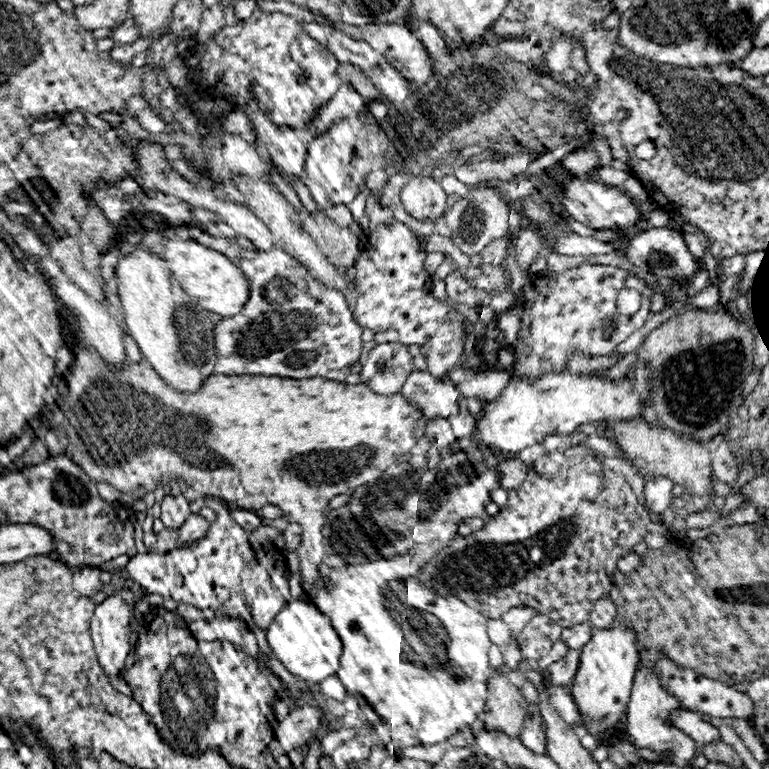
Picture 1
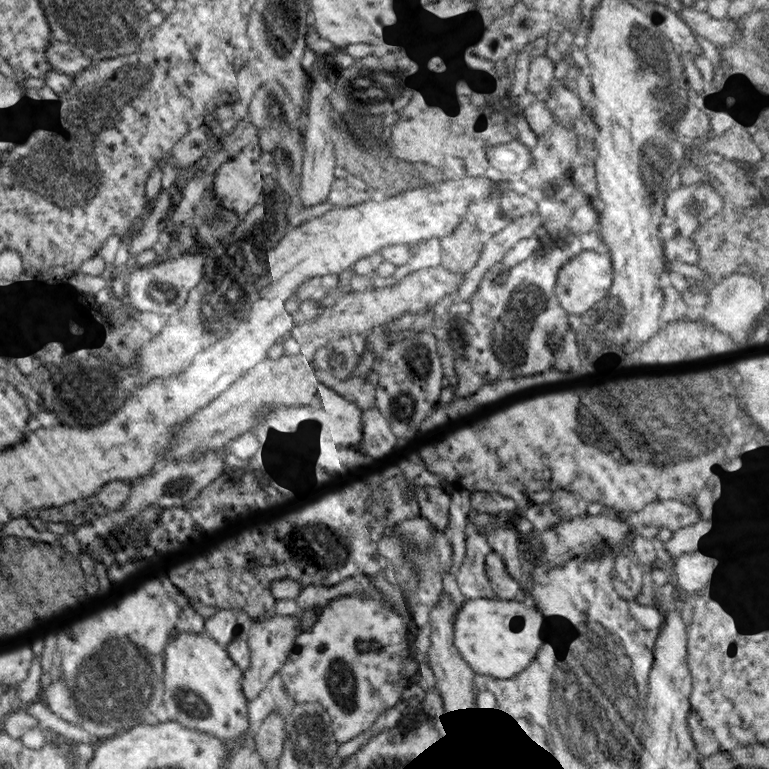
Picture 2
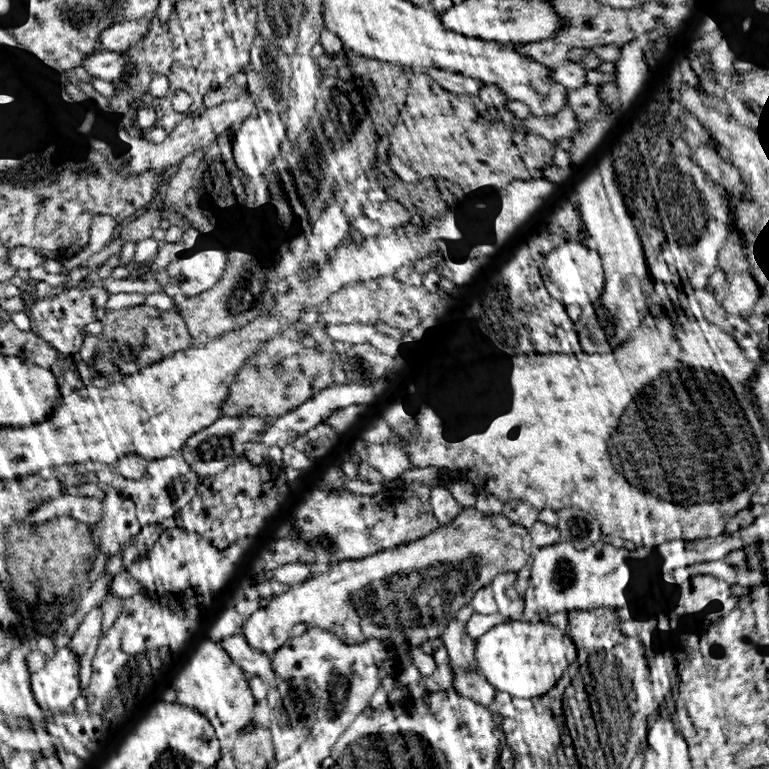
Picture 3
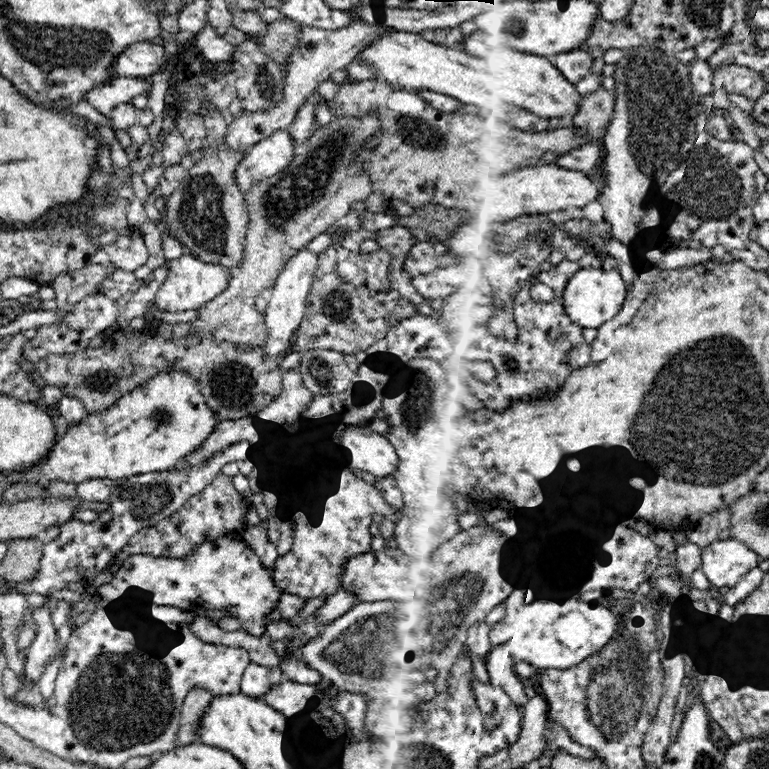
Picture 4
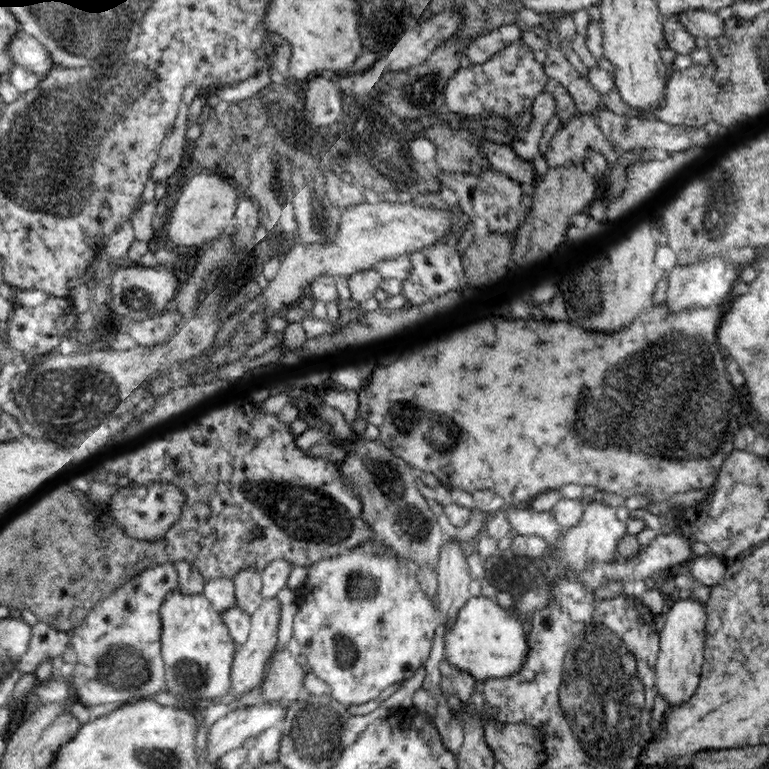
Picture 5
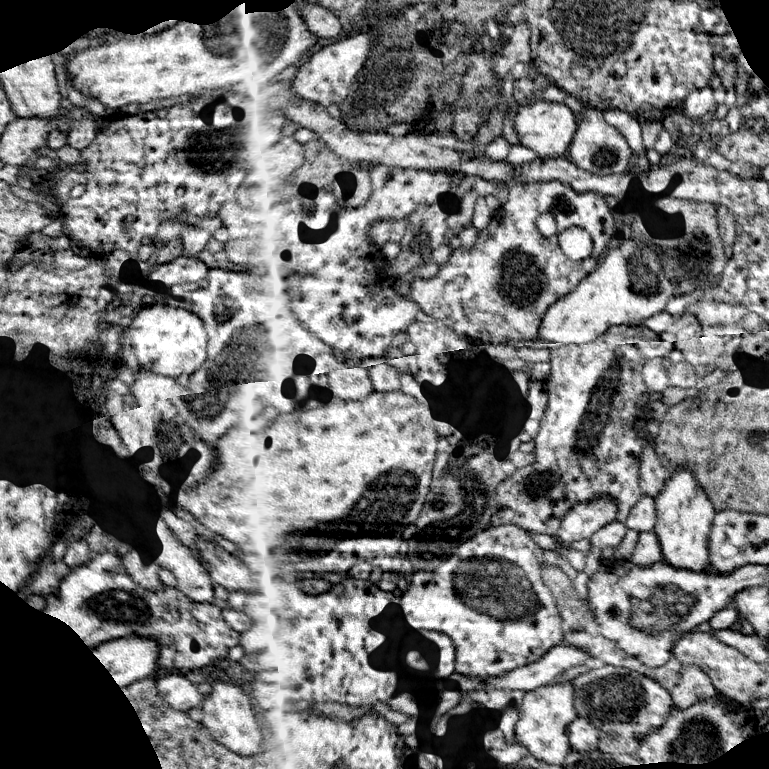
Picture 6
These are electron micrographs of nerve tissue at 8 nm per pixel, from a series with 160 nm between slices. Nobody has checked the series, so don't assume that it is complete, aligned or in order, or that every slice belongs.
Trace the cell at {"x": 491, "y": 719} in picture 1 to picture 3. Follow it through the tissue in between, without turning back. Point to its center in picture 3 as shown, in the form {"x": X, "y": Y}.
{"x": 253, "y": 756}

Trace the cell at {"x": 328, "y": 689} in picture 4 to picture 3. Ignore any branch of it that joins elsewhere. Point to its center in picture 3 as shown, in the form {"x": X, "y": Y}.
{"x": 261, "y": 665}

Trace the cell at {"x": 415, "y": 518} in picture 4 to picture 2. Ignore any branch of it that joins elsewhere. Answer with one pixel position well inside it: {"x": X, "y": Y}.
{"x": 410, "y": 379}

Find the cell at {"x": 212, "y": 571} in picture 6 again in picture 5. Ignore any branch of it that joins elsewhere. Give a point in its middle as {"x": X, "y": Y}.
{"x": 590, "y": 684}

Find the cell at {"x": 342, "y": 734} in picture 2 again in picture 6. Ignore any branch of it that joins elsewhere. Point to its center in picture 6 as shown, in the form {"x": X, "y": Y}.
{"x": 485, "y": 595}

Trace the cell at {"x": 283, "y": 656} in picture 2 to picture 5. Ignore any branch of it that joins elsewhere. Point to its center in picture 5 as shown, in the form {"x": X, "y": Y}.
{"x": 247, "y": 672}

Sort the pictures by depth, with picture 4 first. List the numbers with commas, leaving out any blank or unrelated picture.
4, 3, 2, 5, 1, 6

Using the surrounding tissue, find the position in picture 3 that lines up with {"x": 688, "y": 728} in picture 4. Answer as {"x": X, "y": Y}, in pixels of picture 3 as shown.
{"x": 665, "y": 765}

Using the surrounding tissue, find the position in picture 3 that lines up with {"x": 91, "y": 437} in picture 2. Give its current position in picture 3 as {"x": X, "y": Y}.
{"x": 102, "y": 404}

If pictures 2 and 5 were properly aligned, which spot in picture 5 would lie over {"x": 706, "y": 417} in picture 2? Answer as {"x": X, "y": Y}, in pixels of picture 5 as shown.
{"x": 723, "y": 423}

